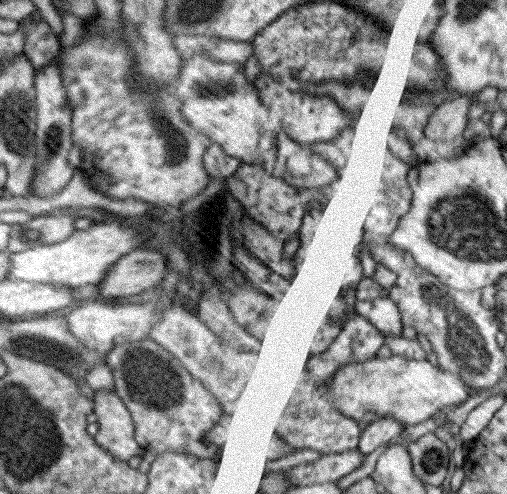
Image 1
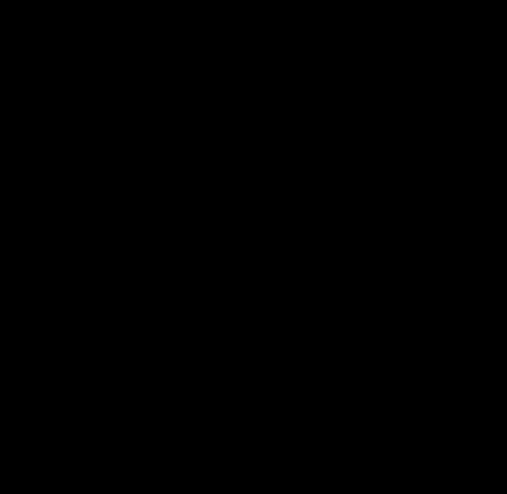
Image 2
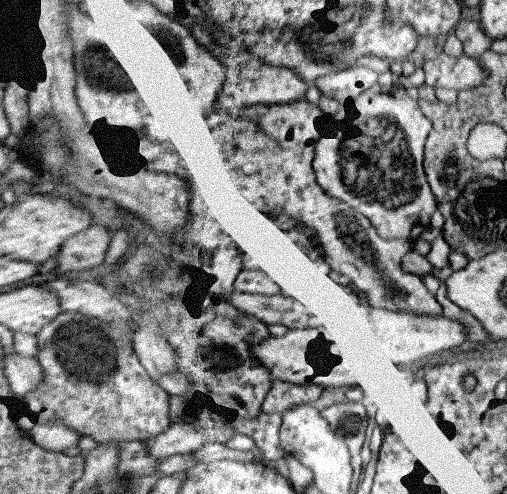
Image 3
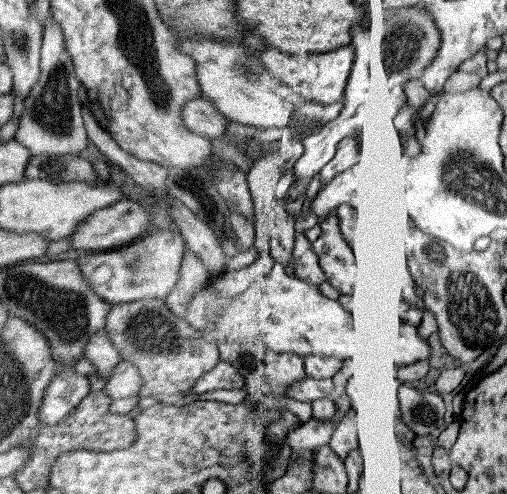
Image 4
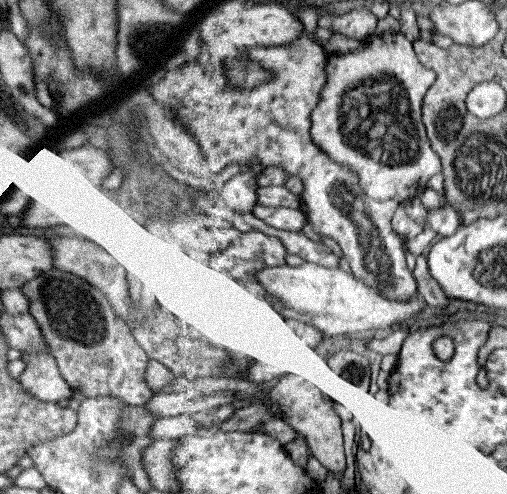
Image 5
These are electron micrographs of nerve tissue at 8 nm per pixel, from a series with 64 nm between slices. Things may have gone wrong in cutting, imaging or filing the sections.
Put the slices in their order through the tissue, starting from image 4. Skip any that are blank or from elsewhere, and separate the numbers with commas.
4, 1, 5, 3

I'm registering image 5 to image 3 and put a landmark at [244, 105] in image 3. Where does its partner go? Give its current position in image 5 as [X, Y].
[231, 48]

